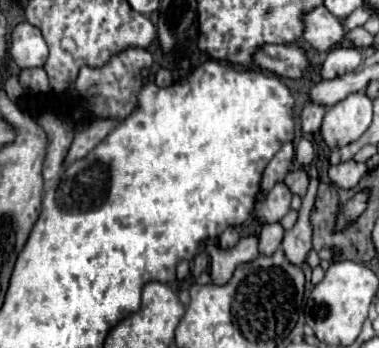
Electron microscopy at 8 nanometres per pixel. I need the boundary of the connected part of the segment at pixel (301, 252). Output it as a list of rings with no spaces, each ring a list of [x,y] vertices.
[[[309,190],[309,194],[303,198],[303,204],[299,208],[299,220],[297,224],[285,232],[283,236],[283,252],[287,256],[287,260],[291,264],[303,264],[309,250],[311,250],[311,224],[309,224],[309,212],[311,212],[311,206],[315,202],[315,196],[313,196],[313,190]]]

